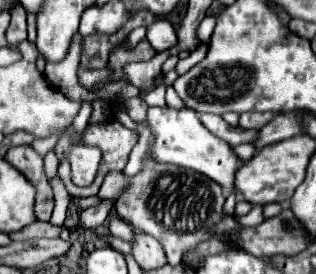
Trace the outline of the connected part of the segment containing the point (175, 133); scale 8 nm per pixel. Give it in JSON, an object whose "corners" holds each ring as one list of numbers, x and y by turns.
{"corners":[[149,108,147,112,147,120,149,126,153,130,153,148,151,148,151,156,157,162,167,162,167,164,177,164,183,168,191,168,197,170,201,174,205,174,207,178,215,180,217,184,221,184,229,197,223,205,223,214,225,216,232,215,235,212,235,204,237,204,237,192,235,192,235,172,241,168,241,160,235,156,233,148,219,140,217,136,213,136,199,120,199,114,195,110,175,110,175,108]]}

